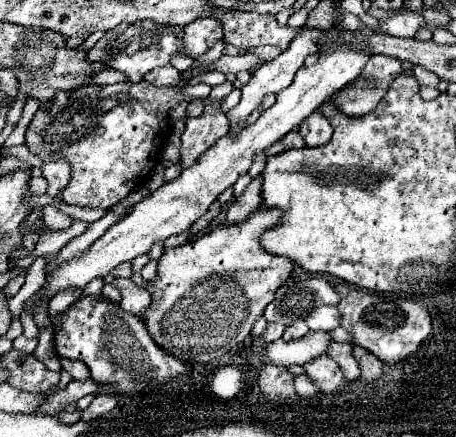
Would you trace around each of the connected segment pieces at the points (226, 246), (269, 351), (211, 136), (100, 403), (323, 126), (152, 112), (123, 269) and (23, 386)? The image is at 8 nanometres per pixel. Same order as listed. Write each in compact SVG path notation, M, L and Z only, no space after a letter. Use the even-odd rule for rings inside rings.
M261 206L239 224L221 224L183 246L163 252L157 280L151 282L155 288L153 302L143 318L151 338L165 352L182 360L187 360L190 354L192 361L211 362L249 336L253 322L263 314L275 290L295 268L293 260L261 248L259 236L275 228L279 220L281 210Z
M309 332L299 340L285 342L283 338L265 344L263 348L263 364L277 364L277 366L291 366L299 364L303 366L305 362L323 356L325 348L331 344L331 336L327 332Z
M231 82L215 86L209 94L209 104L203 108L199 118L189 118L187 128L181 136L181 166L187 168L199 160L199 156L211 148L221 136L229 132L229 120L221 110L221 100L231 92Z
M97 394L93 398L93 402L85 408L83 412L83 420L95 420L95 418L101 418L105 416L107 412L111 412L113 408L117 406L117 396L115 394Z
M313 112L309 118L305 118L299 126L299 134L305 140L307 146L323 146L331 140L333 128L329 124L329 120L321 114L321 112Z
M143 80L141 82L137 82L137 84L133 84L133 82L127 82L127 84L113 84L113 86L97 86L97 84L91 84L91 86L85 86L85 88L77 88L77 92L59 92L57 94L57 104L53 104L53 108L49 108L49 112L37 112L35 116L33 116L33 120L31 120L31 124L29 124L29 128L27 128L27 134L25 134L25 146L35 154L35 156L39 156L41 160L51 160L51 158L59 158L59 156L63 156L63 158L67 158L69 162L71 162L71 166L73 166L73 178L71 178L71 182L69 182L69 186L63 190L63 194L61 194L61 198L67 202L67 204L75 204L75 206L83 206L83 208L111 208L113 204L117 204L117 202L121 202L133 188L137 188L139 186L139 178L145 178L145 176L149 176L151 174L151 170L155 168L155 164L159 162L159 146L161 146L161 142L163 142L163 132L165 132L165 128L167 128L167 112L175 106L175 104L179 104L183 98L181 98L181 88L185 86L185 82L183 84L179 84L177 88L157 88L157 86L153 86L153 84L145 84Z
M124 262L115 267L104 279L104 282L111 283L114 277L131 278L133 274L131 262Z
M11 350L3 358L5 368L11 372L9 384L25 392L47 392L59 382L59 372L45 368L33 354Z

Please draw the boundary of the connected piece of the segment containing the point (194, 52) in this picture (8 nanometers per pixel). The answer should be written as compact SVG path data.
M197 18L195 22L185 26L183 44L185 54L191 58L197 58L207 52L211 46L217 44L217 40L223 40L223 28L221 22L215 18Z

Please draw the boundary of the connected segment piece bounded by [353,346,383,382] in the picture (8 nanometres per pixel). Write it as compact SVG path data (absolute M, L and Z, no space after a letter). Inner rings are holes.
M355 346L353 348L353 354L357 356L359 360L359 368L361 368L361 378L367 380L367 382L373 382L377 380L381 374L383 374L383 368L381 368L381 362L365 348L361 346Z

